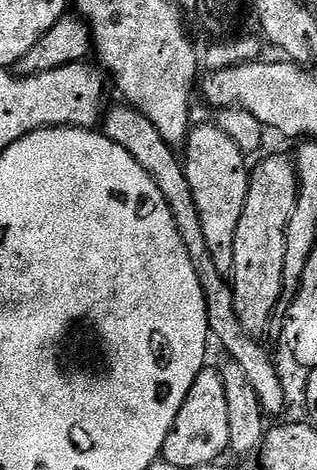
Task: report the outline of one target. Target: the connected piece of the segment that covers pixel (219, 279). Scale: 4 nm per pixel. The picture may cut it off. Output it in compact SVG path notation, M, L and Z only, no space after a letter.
M131 105L123 106L116 107L113 111L111 108L107 112L106 118L102 123L103 134L107 135L110 141L122 145L122 149L126 149L126 153L130 153L134 157L134 161L138 161L138 165L142 165L142 169L146 169L146 173L156 182L158 189L162 189L162 197L166 197L166 205L170 205L170 213L178 225L178 233L186 245L186 253L190 253L190 265L194 265L194 273L198 273L198 285L202 285L202 293L208 302L208 330L211 338L215 342L217 339L224 346L224 351L228 354L227 358L231 362L242 365L242 373L246 373L246 378L249 379L250 386L254 388L254 393L258 393L258 401L261 409L264 410L265 416L272 417L272 415L282 414L284 411L284 383L280 380L280 375L276 372L276 367L272 364L272 359L268 356L267 349L260 344L260 341L245 335L242 325L238 321L238 313L234 309L232 284L225 276L218 273L218 265L214 265L214 257L210 253L210 245L206 245L206 233L202 229L200 210L196 207L196 195L190 189L190 181L188 180L188 175L184 172L184 163L181 156L180 159L176 156L178 154L177 148L171 147L162 137L162 133L158 133L158 129L154 129L154 121L147 119L141 111L136 110Z

